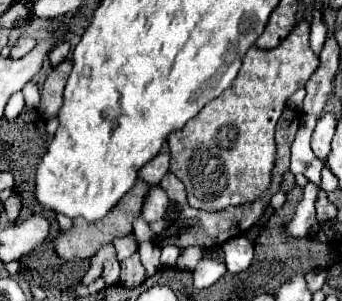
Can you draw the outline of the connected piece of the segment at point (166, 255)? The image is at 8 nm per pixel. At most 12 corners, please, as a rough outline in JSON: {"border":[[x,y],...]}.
{"border":[[161,247],[161,265],[175,267],[181,249]]}

